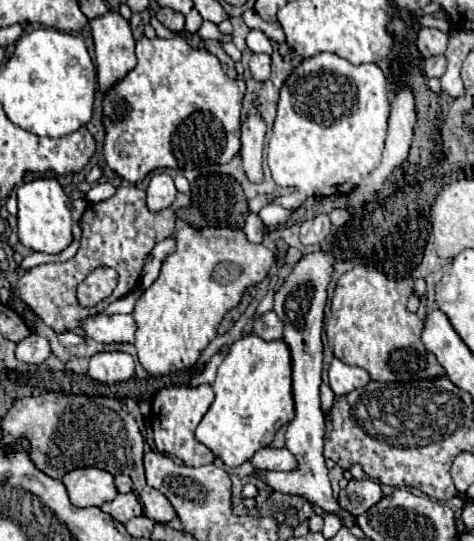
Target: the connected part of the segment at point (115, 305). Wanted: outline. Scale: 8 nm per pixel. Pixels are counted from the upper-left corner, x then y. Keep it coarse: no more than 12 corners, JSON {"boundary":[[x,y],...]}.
{"boundary":[[143,290],[130,294],[111,303],[106,310],[108,315],[129,314],[134,310]]}

